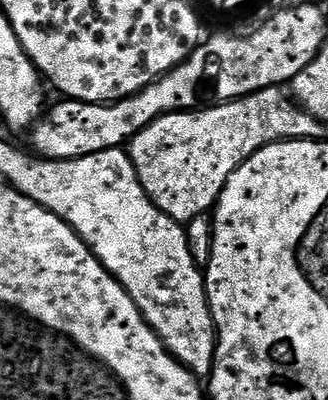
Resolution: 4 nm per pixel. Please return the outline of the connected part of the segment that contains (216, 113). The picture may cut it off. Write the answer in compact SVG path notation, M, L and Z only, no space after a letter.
M279 87L262 89L235 101L170 113L149 123L129 142L131 162L149 199L173 220L192 221L197 215L214 210L229 175L261 147L275 141L308 138L311 118L283 92Z

